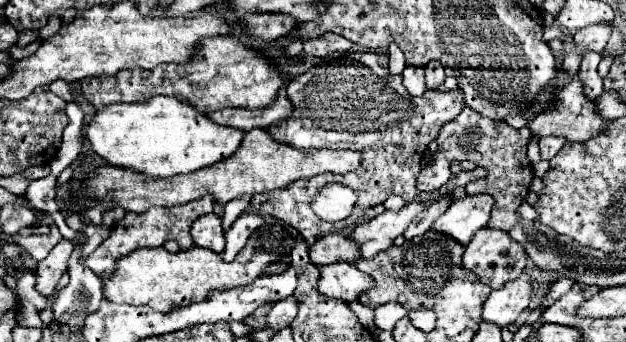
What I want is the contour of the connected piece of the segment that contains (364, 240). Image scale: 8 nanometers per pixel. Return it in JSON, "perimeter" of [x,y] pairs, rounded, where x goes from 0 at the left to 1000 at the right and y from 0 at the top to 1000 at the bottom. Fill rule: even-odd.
{"perimeter":[[[655,591],[633,626],[617,614],[597,643],[588,643],[569,661],[559,690],[562,690],[562,708],[572,719],[575,754],[597,754],[604,737],[623,725],[626,702],[639,690],[652,667],[655,643],[665,626],[671,626],[684,596],[687,591]]]}

